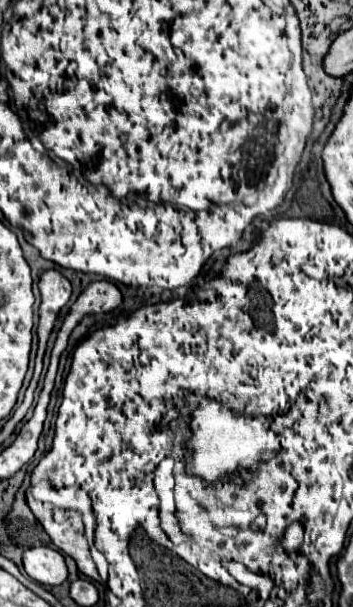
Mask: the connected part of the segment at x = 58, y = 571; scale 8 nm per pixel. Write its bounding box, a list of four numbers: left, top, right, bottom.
[24,547,68,585]

